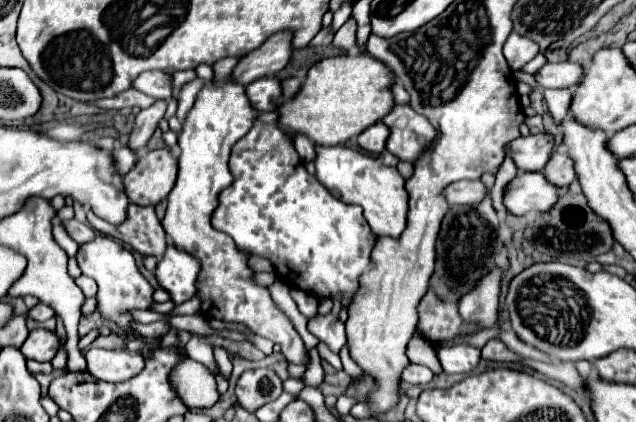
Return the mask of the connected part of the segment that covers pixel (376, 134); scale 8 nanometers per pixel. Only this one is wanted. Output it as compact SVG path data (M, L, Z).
M375 122L373 126L369 126L367 130L363 130L357 138L357 144L361 150L369 152L369 154L381 154L385 150L385 142L387 142L389 130L385 124Z

